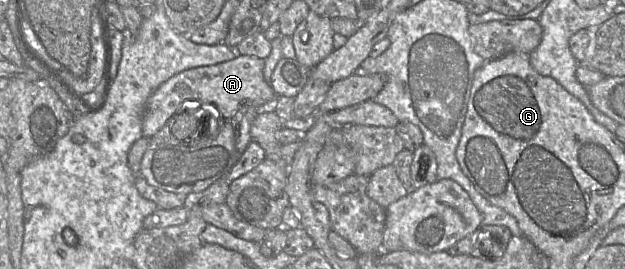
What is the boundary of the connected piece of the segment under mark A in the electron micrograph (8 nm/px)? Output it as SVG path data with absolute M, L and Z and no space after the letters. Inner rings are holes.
M239 55L230 61L201 66L178 73L161 84L149 97L142 120L143 136L151 139L185 100L197 100L216 107L223 118L230 120L244 106L262 107L276 96L263 76L265 59Z

